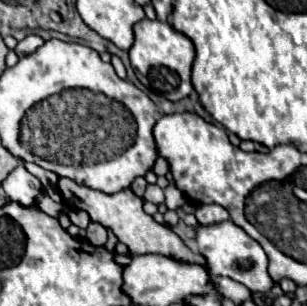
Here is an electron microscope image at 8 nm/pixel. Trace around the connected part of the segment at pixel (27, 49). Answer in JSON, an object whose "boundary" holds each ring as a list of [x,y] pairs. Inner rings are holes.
{"boundary":[[[28,35],[26,39],[22,39],[18,45],[16,45],[16,55],[18,57],[26,57],[26,55],[32,55],[38,47],[44,45],[44,39],[38,37],[38,35]]]}

